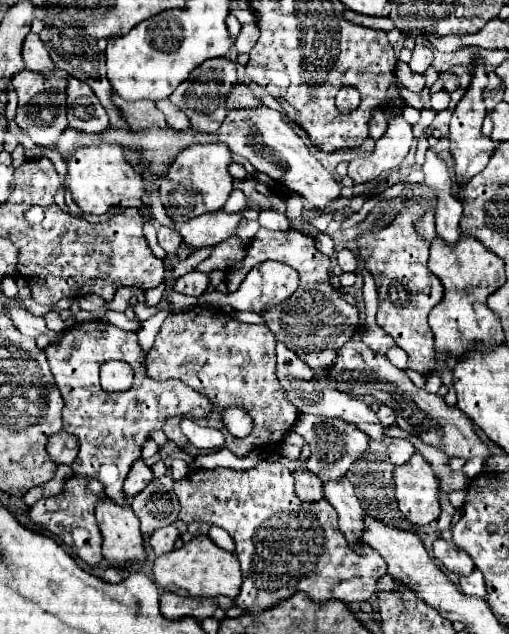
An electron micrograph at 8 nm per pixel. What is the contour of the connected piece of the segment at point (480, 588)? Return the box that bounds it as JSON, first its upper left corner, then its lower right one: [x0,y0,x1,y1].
[460,570,486,600]

